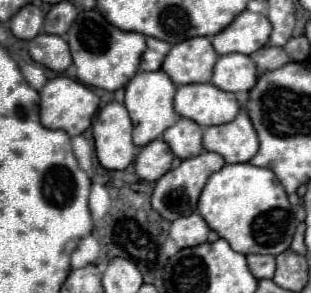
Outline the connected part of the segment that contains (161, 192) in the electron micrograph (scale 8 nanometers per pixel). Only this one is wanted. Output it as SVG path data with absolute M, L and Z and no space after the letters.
M207 150L201 152L201 154L195 156L195 158L183 160L177 168L169 170L167 174L163 174L163 176L157 180L157 186L155 186L153 196L151 196L151 206L153 206L165 220L169 220L169 222L171 222L171 220L177 220L177 218L181 218L181 216L185 216L185 214L193 214L195 208L197 208L197 198L199 198L199 194L201 194L201 190L203 190L207 178L209 178L213 172L221 170L223 166L225 166L223 156L219 156L219 154L215 154L215 152L207 152Z

